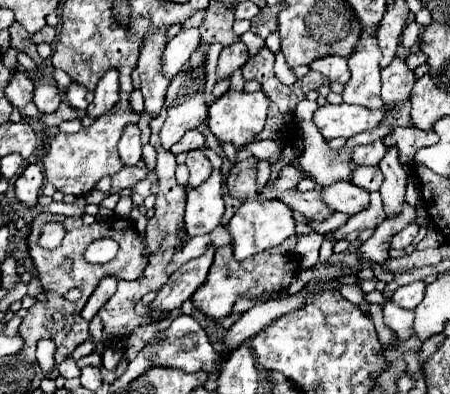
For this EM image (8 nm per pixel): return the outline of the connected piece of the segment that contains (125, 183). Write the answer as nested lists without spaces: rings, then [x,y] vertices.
[[[144,161],[136,163],[134,167],[122,167],[116,175],[112,175],[112,191],[110,193],[118,193],[120,189],[130,189],[136,181],[144,179],[148,173],[148,167],[144,165]]]

